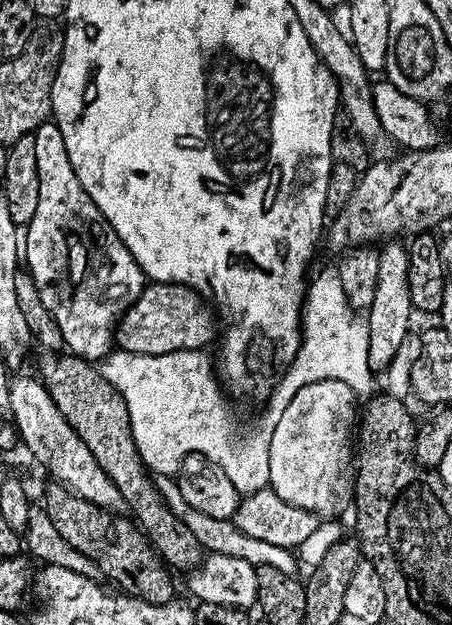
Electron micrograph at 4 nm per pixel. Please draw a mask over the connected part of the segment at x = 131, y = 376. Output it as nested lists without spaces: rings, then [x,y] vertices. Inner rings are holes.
[[[333,269],[321,272],[314,283],[312,280],[303,309],[303,338],[297,357],[276,380],[268,396],[269,408],[262,413],[261,420],[250,431],[244,431],[237,424],[228,401],[221,396],[223,387],[215,374],[214,360],[212,363],[205,354],[204,350],[199,350],[176,351],[162,355],[136,355],[117,349],[100,360],[101,376],[123,397],[137,452],[154,476],[176,476],[181,470],[181,463],[188,455],[201,455],[210,463],[219,465],[219,469],[223,469],[223,473],[231,477],[231,485],[235,485],[237,491],[248,495],[264,491],[269,487],[269,446],[273,430],[275,425],[279,425],[279,417],[283,417],[283,409],[291,405],[291,397],[295,397],[295,393],[299,393],[303,385],[311,385],[324,379],[338,379],[343,381],[343,385],[351,385],[351,389],[358,397],[368,396],[374,390],[372,387],[375,375],[369,370],[369,324],[364,318],[358,317],[350,307],[347,293],[343,289],[343,281]]]

